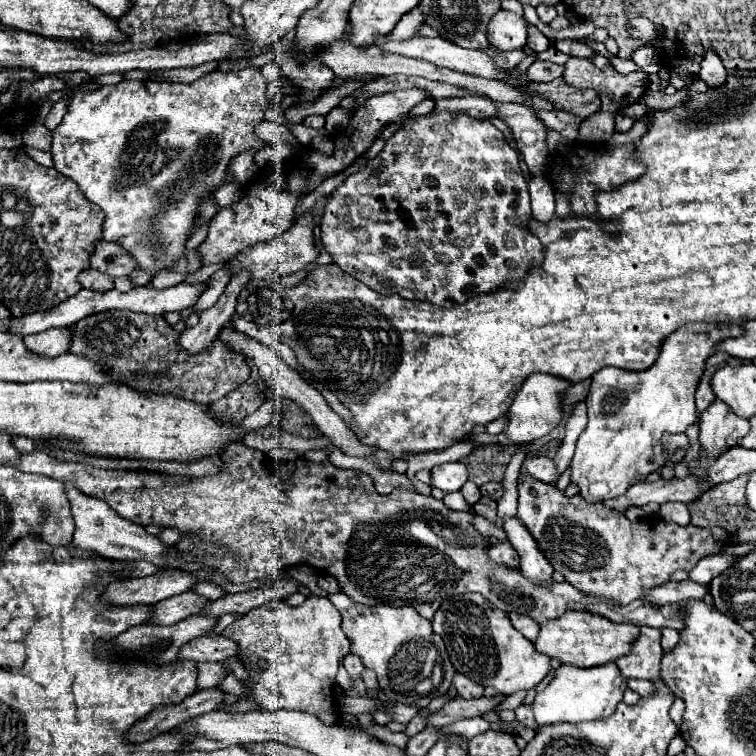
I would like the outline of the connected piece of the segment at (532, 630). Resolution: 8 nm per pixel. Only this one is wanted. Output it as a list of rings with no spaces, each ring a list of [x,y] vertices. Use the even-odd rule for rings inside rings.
[[[509,614],[511,618],[511,624],[531,642],[537,640],[537,634],[539,634],[539,624],[535,624],[535,620],[531,620],[529,616],[519,616],[519,614]]]

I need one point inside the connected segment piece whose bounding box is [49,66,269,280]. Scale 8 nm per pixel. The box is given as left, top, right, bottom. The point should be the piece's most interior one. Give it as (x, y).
(147, 152)

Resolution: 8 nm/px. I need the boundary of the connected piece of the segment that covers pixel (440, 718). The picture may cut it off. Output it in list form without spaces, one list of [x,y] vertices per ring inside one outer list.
[[[495,694],[491,698],[477,698],[477,700],[465,700],[465,698],[453,698],[449,700],[439,712],[431,714],[427,718],[427,724],[433,724],[437,728],[449,726],[457,720],[463,718],[475,718],[475,716],[485,716],[487,712],[495,712],[497,704],[503,702],[505,694]]]

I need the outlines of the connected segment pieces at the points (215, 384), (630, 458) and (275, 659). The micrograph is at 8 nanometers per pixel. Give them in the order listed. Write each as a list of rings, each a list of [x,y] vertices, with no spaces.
[[[111,310],[79,320],[73,330],[75,336],[71,352],[87,356],[99,364],[107,364],[107,368],[111,368],[111,372],[119,372],[119,376],[127,376],[127,372],[139,372],[139,376],[163,376],[163,380],[147,382],[127,380],[129,386],[145,392],[173,394],[199,404],[213,404],[237,386],[245,384],[251,372],[247,366],[247,358],[221,342],[219,336],[215,336],[213,344],[207,350],[199,354],[189,354],[177,342],[179,332],[175,332],[163,316],[137,314],[131,310]]]
[[[691,322],[673,332],[657,358],[657,362],[643,372],[627,372],[621,368],[603,368],[593,376],[587,404],[587,428],[577,440],[577,450],[571,460],[571,482],[579,486],[579,494],[587,502],[605,502],[609,498],[617,498],[625,494],[633,484],[643,482],[649,474],[659,472],[667,462],[667,454],[663,448],[663,434],[679,434],[685,432],[687,426],[695,424],[697,408],[695,408],[695,390],[705,372],[705,362],[715,354],[715,346],[733,336],[743,336],[743,328],[739,324],[709,324],[709,322]]]
[[[309,596],[297,608],[287,606],[283,600],[271,600],[235,620],[223,630],[223,636],[241,644],[237,658],[249,672],[249,688],[253,692],[251,700],[255,700],[263,710],[303,710],[319,716],[319,720],[323,720],[325,724],[339,722],[339,708],[335,700],[335,674],[339,660],[349,652],[349,640],[341,630],[341,614],[329,598]]]

